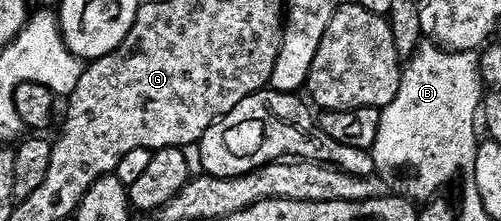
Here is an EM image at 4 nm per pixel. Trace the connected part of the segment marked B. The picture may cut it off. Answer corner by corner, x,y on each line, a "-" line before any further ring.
423,42
419,44
418,49
414,51
414,53
409,56
409,58
401,65
401,70
402,70
402,77
400,78
400,86
396,90
396,98
392,98
392,102
388,102
385,104
383,108
380,109
380,126
376,130
376,138
372,142
372,146
370,147
369,154
374,159
374,166
375,169
378,170
386,170
382,168
411,168
412,171
414,171
414,180
416,183
419,184
420,187
422,188
438,188
441,186
441,184
446,184
449,182
450,179
453,178
454,175
457,174
457,172
462,172
465,170
470,170
473,169
474,167
474,159
476,158
476,150
478,149
479,146
479,141
477,139
474,140
474,116
476,120
476,113
479,111
481,102
482,102
482,97
484,95
484,85
482,83
482,76
478,72
478,56
475,55
473,51
468,51
468,52
452,52
449,51
441,46
439,46
437,43
434,42

